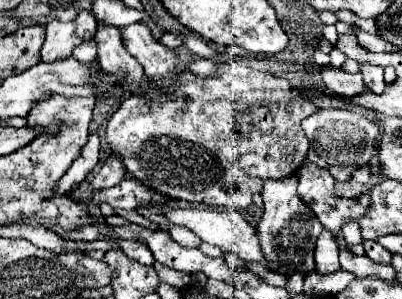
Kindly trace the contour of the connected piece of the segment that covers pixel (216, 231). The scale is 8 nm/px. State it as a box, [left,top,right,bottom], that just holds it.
[163,207,265,263]

